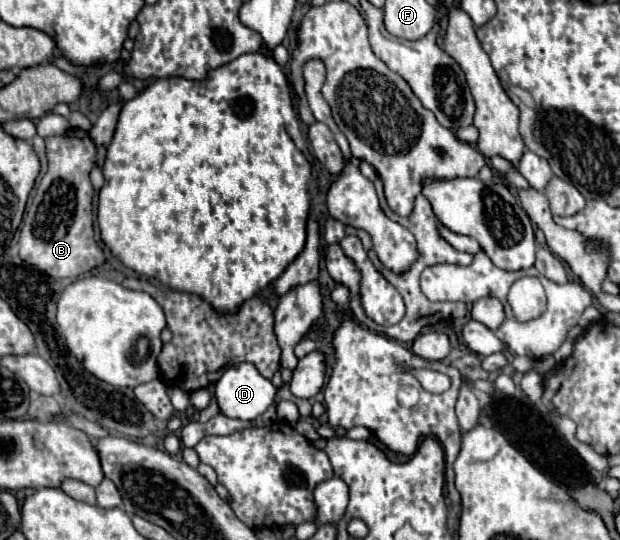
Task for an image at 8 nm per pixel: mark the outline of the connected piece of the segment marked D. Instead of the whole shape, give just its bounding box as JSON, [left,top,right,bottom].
[216,363,278,419]

